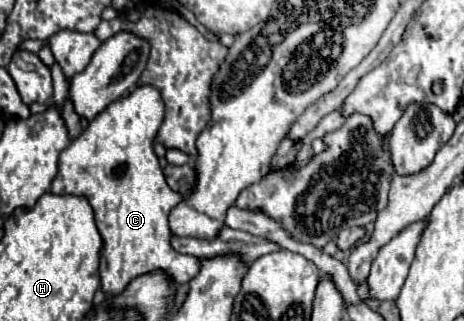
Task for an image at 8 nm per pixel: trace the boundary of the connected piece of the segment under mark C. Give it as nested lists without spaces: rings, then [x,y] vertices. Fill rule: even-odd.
[[[138,84],[106,106],[78,138],[60,154],[60,170],[52,182],[54,194],[86,196],[104,240],[100,256],[100,288],[106,296],[120,294],[130,280],[152,270],[166,270],[176,284],[190,282],[200,272],[196,256],[184,256],[170,246],[168,212],[182,198],[170,190],[154,152],[154,140],[164,120],[164,102],[156,86]]]

